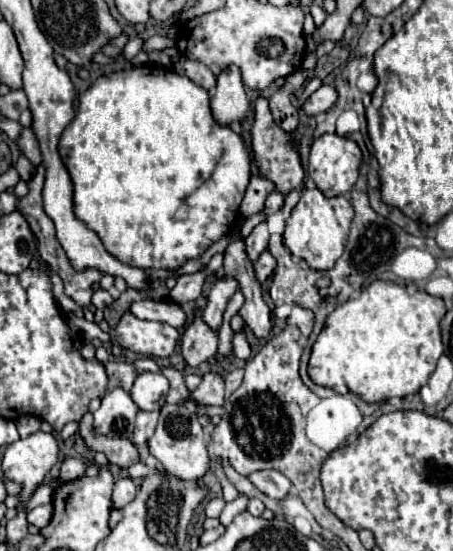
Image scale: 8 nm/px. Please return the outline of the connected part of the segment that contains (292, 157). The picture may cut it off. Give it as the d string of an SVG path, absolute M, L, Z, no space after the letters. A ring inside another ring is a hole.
M259 96L255 100L255 124L251 130L251 138L253 138L253 152L255 152L255 160L259 166L259 174L273 180L275 188L283 194L289 194L293 188L299 188L299 184L303 182L303 176L305 176L299 154L291 146L291 134L285 134L273 122L273 116L269 112L269 100L265 96Z

